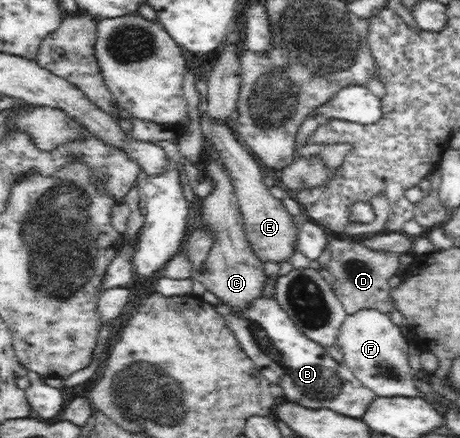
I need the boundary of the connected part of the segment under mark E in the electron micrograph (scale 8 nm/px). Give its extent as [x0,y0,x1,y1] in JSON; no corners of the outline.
[199,113,298,262]

